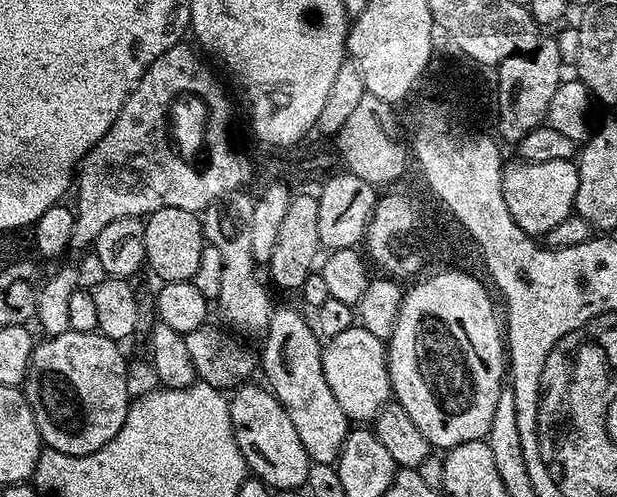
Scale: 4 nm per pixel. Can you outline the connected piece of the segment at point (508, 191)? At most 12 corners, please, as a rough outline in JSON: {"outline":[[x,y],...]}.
{"outline":[[572,160],[508,162],[501,193],[526,235],[575,209]]}

